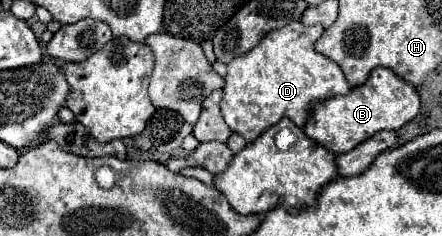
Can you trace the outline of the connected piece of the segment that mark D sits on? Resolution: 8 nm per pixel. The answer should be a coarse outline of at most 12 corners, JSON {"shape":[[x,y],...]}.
{"shape":[[291,22],[227,64],[221,112],[253,142],[353,90]]}

